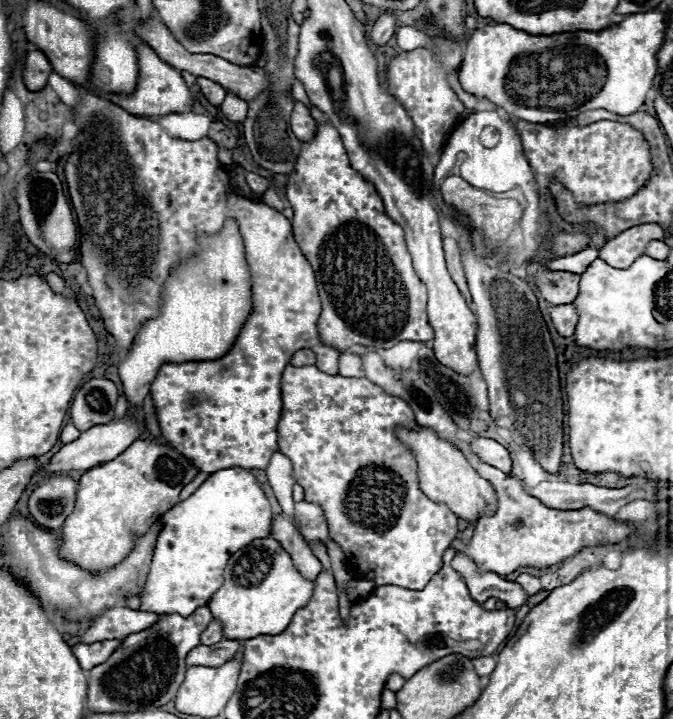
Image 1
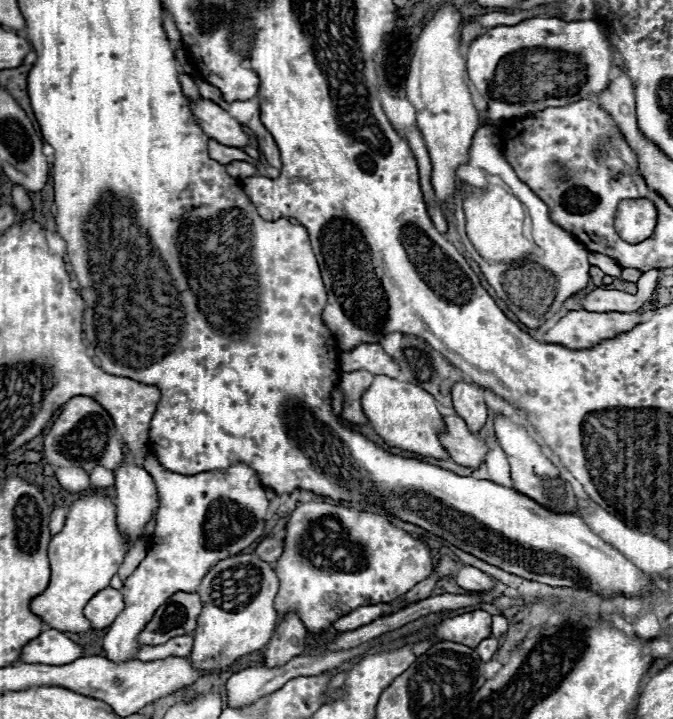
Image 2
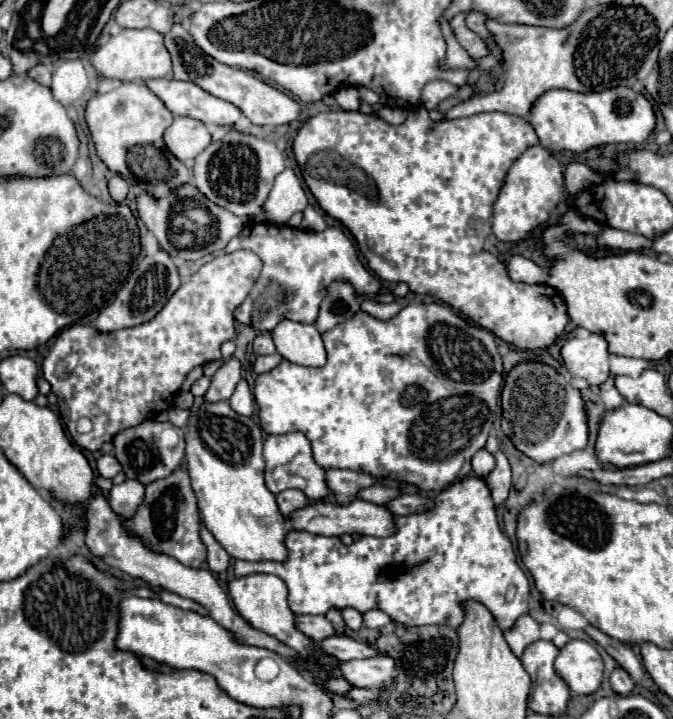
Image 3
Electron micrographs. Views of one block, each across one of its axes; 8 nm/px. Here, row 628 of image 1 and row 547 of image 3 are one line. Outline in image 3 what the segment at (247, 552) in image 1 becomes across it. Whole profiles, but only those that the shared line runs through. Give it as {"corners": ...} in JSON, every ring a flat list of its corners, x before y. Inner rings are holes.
{"corners":[[226,400,202,402,186,424,186,470,192,480,192,490,198,500,198,510,206,528,220,542,220,546,240,560,286,560,284,536,286,522,276,508,274,494,264,484,264,458,262,458,262,428,250,416,236,414]]}

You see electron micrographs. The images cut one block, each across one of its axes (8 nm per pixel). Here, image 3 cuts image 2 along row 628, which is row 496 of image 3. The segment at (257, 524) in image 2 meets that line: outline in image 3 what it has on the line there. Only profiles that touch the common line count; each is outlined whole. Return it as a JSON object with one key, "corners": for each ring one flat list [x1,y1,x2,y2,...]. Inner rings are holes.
{"corners":[[124,480,122,484,112,486,108,494,110,508,122,516,132,516,132,512,136,512,136,504,140,504,142,498,144,486,138,480]]}

